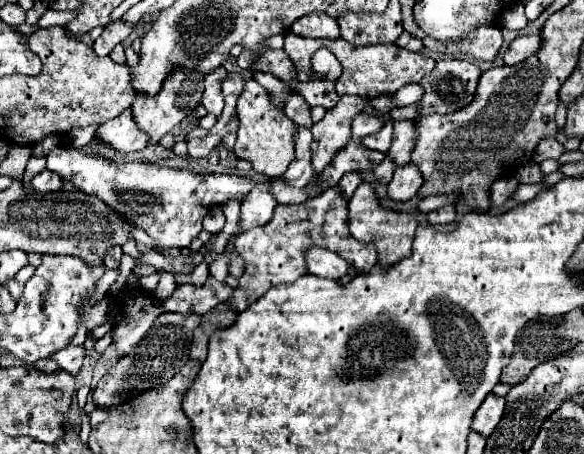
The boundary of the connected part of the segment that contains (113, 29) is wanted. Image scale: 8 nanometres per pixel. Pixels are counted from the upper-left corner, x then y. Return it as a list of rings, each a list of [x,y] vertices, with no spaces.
[[[123,18],[109,22],[105,26],[103,34],[93,42],[93,50],[97,54],[109,54],[121,40],[125,40],[133,32],[133,28],[135,28],[135,24],[129,24]]]

